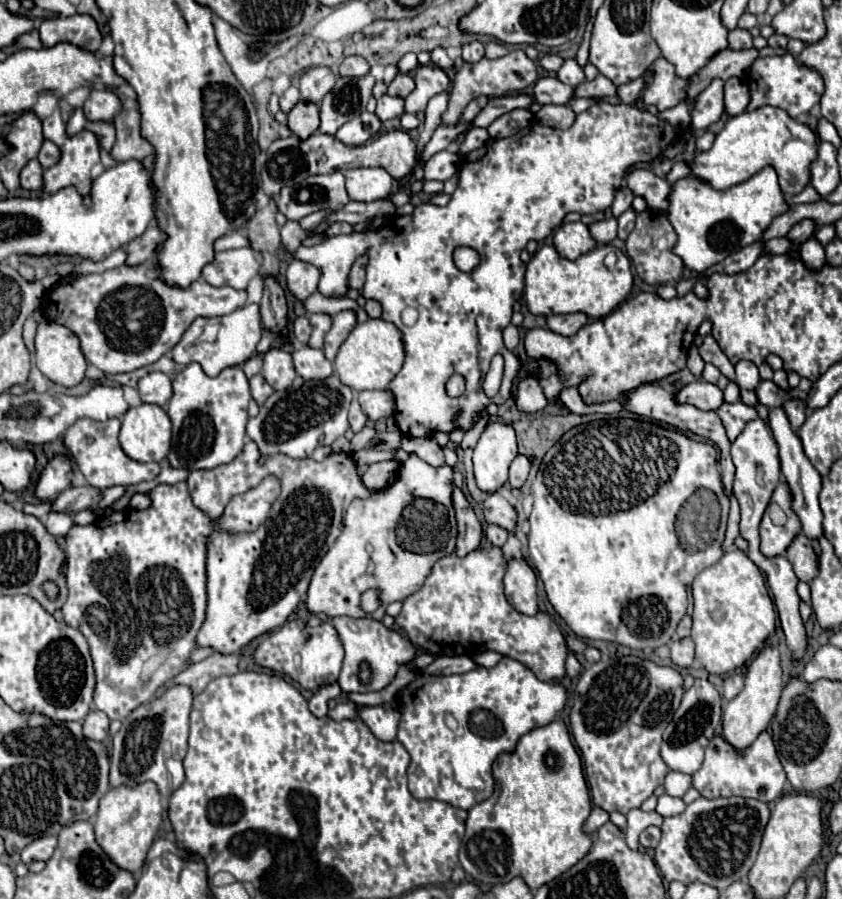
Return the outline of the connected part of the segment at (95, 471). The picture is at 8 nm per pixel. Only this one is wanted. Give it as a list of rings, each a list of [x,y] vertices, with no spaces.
[[[76,419],[66,433],[62,435],[62,445],[78,465],[80,473],[86,477],[86,481],[98,489],[108,489],[114,485],[132,485],[140,481],[152,481],[160,475],[158,463],[140,463],[130,459],[120,443],[118,443],[118,431],[120,431],[120,419],[106,419],[106,421],[94,421],[94,419]]]

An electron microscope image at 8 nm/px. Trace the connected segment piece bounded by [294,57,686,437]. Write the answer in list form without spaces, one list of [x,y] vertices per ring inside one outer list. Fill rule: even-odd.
[[[660,57],[658,61],[652,63],[650,69],[654,71],[654,81],[652,81],[652,85],[646,85],[644,77],[640,77],[640,79],[636,79],[634,83],[628,83],[628,85],[618,87],[620,105],[612,105],[612,103],[606,103],[606,101],[604,101],[604,103],[596,103],[596,105],[592,105],[588,111],[580,113],[580,115],[576,117],[576,123],[574,123],[570,129],[566,129],[566,131],[558,131],[558,129],[546,127],[546,125],[542,125],[542,123],[536,121],[536,123],[530,123],[528,127],[520,129],[520,131],[518,131],[516,135],[512,135],[512,137],[506,137],[506,139],[492,139],[490,143],[484,143],[484,147],[466,153],[466,155],[460,159],[462,163],[460,163],[460,167],[458,167],[458,187],[456,187],[456,191],[452,193],[448,205],[441,207],[424,203],[416,206],[412,215],[396,217],[396,219],[392,219],[392,223],[388,223],[386,227],[382,227],[382,229],[378,229],[378,231],[368,229],[368,231],[362,231],[362,233],[328,237],[328,239],[324,239],[322,243],[312,245],[312,247],[304,247],[304,245],[302,245],[302,247],[294,253],[296,259],[306,261],[306,263],[312,263],[314,267],[320,269],[320,285],[318,285],[318,291],[320,291],[322,295],[326,295],[326,297],[342,297],[342,295],[346,295],[346,291],[348,291],[348,273],[350,273],[354,261],[368,251],[370,263],[368,263],[368,279],[366,279],[366,283],[364,283],[364,297],[366,297],[366,299],[376,299],[376,301],[382,305],[382,319],[394,323],[396,327],[400,327],[400,331],[404,333],[404,343],[406,343],[406,363],[404,363],[404,367],[400,369],[400,373],[392,379],[392,383],[390,383],[390,387],[388,387],[388,389],[394,393],[394,399],[396,399],[396,413],[394,413],[394,419],[396,419],[396,425],[398,425],[398,429],[400,429],[402,435],[406,435],[406,437],[426,437],[426,435],[434,435],[434,433],[438,433],[438,431],[450,433],[452,429],[460,429],[460,427],[462,427],[462,429],[470,429],[470,427],[472,427],[472,417],[474,417],[478,411],[486,409],[486,407],[492,403],[487,402],[488,398],[486,396],[482,396],[484,393],[480,386],[485,375],[482,375],[480,371],[488,371],[486,363],[490,363],[490,359],[492,359],[496,353],[500,353],[504,358],[503,377],[504,373],[506,373],[506,379],[502,379],[502,383],[506,383],[506,387],[512,387],[512,383],[514,383],[514,379],[516,379],[516,375],[518,375],[518,371],[514,373],[514,363],[520,363],[520,359],[504,347],[504,343],[502,343],[502,327],[510,325],[512,305],[514,305],[514,301],[520,299],[522,289],[524,289],[524,265],[522,265],[522,261],[520,261],[520,253],[522,249],[526,247],[526,243],[528,243],[530,239],[534,239],[534,241],[546,239],[546,237],[562,223],[564,215],[570,213],[570,211],[576,211],[576,213],[580,213],[580,215],[594,215],[594,213],[606,211],[606,209],[612,205],[612,201],[614,201],[614,193],[616,193],[616,189],[620,187],[622,179],[624,179],[626,167],[630,167],[632,163],[638,163],[638,161],[646,161],[646,163],[648,163],[648,161],[654,161],[654,159],[662,153],[662,149],[671,144],[673,140],[676,139],[677,135],[680,136],[678,129],[673,127],[669,122],[658,119],[656,115],[652,115],[652,113],[648,113],[648,111],[638,111],[638,109],[632,105],[632,101],[636,101],[638,97],[642,97],[646,105],[656,105],[656,107],[668,109],[668,107],[674,107],[674,105],[678,105],[680,101],[686,99],[686,95],[682,95],[682,87],[686,87],[686,79],[682,79],[682,77],[678,77],[678,75],[674,73],[674,65],[672,65],[672,63],[668,63],[664,57]],[[458,245],[472,247],[472,249],[476,249],[476,251],[480,253],[480,265],[478,265],[472,273],[460,273],[460,271],[456,269],[456,265],[454,265],[454,261],[452,261],[452,251],[454,251]],[[404,307],[416,307],[416,311],[418,311],[418,321],[416,321],[412,327],[406,327],[404,323],[400,323],[400,313],[402,313]],[[478,337],[480,337],[480,371],[478,371]],[[454,373],[462,375],[464,381],[466,381],[466,391],[464,391],[464,395],[460,395],[460,397],[456,397],[456,399],[448,397],[448,393],[446,393],[446,381],[448,381],[448,377],[454,375]]]

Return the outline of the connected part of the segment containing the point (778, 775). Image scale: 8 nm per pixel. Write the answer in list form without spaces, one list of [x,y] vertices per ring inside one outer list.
[[[766,731],[742,755],[734,753],[734,749],[720,735],[714,737],[706,747],[706,757],[702,767],[692,775],[692,779],[694,779],[694,789],[698,789],[698,793],[706,799],[748,797],[772,803],[786,789],[786,773],[780,765],[774,741]]]

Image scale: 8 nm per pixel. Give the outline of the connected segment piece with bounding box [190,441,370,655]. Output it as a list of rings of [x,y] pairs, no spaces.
[[[248,441],[244,445],[244,451],[228,465],[214,467],[210,471],[192,471],[190,495],[198,509],[206,511],[212,519],[218,519],[230,497],[256,487],[266,475],[274,475],[282,481],[282,493],[274,503],[266,523],[254,533],[240,533],[240,537],[234,533],[214,531],[208,541],[208,609],[206,621],[198,633],[198,645],[212,647],[216,651],[222,651],[224,655],[240,651],[252,639],[286,623],[296,605],[306,597],[306,587],[310,583],[314,567],[320,563],[322,555],[340,535],[346,505],[354,497],[370,495],[370,491],[362,485],[356,473],[352,457],[346,453],[332,453],[320,463],[314,459],[290,459],[286,455],[262,457],[258,455],[258,447],[254,447],[254,441]]]

